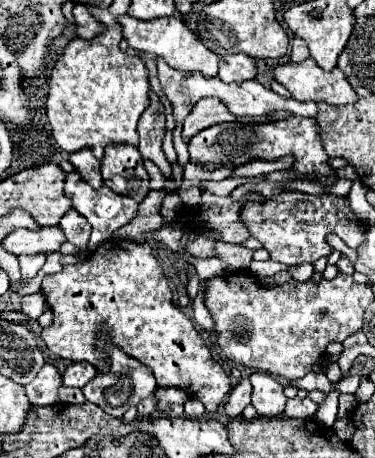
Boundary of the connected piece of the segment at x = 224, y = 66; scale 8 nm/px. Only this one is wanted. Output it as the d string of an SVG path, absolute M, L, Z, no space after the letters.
M227 54L219 58L219 72L217 76L225 82L241 82L255 78L257 68L255 60L245 56L245 54Z

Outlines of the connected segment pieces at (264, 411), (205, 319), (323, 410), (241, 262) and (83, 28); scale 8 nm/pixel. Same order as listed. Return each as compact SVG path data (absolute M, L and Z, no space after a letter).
M255 372L249 376L251 386L253 386L253 394L251 394L251 404L255 406L257 414L261 418L279 418L285 410L285 394L283 394L283 386L265 372Z
M201 282L201 286L199 286L197 298L193 300L193 314L195 314L195 322L197 322L203 330L215 334L215 322L213 322L209 310L207 310L205 304L203 304L203 282Z
M329 392L329 394L327 394L327 400L325 400L323 404L319 404L319 410L317 410L315 418L321 420L325 426L333 426L333 424L335 424L337 398L339 398L339 392Z
M215 242L213 252L217 258L221 258L233 270L247 268L251 262L251 256L253 256L253 250L249 250L241 244L223 244L223 242Z
M75 4L73 8L75 14L75 26L77 26L77 36L91 40L93 36L105 32L105 24L101 24L85 4Z

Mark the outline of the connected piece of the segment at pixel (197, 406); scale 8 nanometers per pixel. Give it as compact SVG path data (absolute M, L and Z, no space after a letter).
M187 400L185 402L185 416L187 418L195 418L195 420L201 420L205 414L205 408L199 400Z

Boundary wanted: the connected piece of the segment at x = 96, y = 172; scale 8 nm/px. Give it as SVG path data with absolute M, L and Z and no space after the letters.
M83 148L75 154L71 154L69 162L75 166L75 170L83 176L83 180L87 184L91 184L93 188L101 188L103 180L101 180L101 162L93 156L93 152L89 148Z

